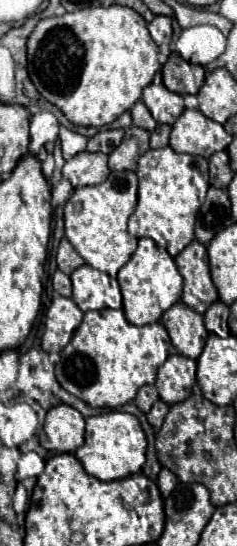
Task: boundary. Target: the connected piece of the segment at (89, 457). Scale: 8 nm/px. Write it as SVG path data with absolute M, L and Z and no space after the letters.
M107 411L95 417L87 417L85 443L75 451L75 455L89 475L101 481L115 481L141 471L145 463L145 449L147 439L139 425L139 419L125 411Z

